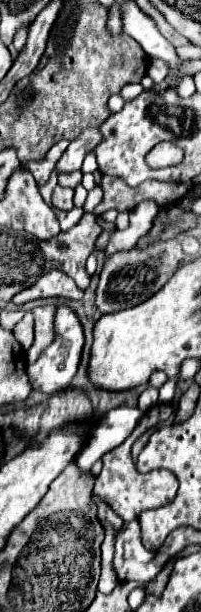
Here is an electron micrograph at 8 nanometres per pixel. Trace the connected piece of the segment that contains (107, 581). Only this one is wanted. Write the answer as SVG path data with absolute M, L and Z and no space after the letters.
M99 520L105 526L105 537L103 540L103 572L99 580L99 592L111 594L115 586L119 584L117 572L113 568L113 542L115 542L115 532L107 520Z

